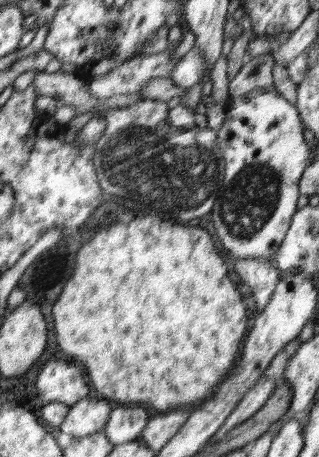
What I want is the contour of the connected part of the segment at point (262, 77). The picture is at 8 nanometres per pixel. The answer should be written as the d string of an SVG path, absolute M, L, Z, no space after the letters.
M269 53L250 57L229 82L229 96L245 96L251 90L275 91L271 69L277 61L276 56Z

